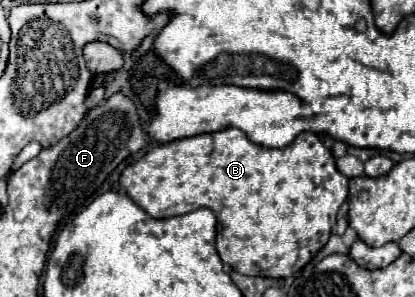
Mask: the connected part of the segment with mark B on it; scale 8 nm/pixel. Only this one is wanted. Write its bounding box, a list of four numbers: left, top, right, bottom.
[119,127,349,277]

